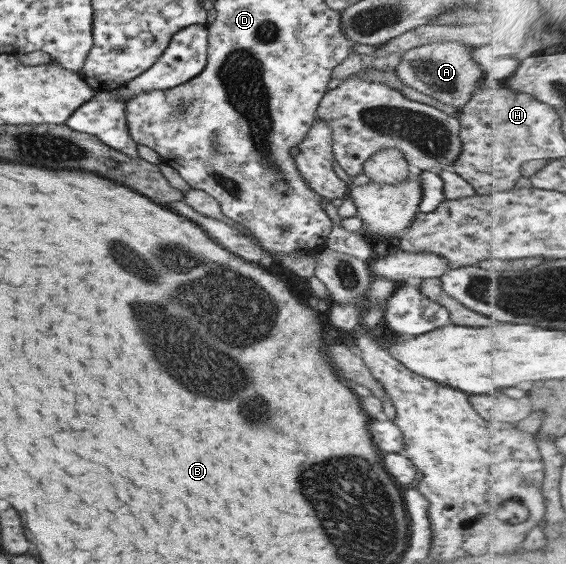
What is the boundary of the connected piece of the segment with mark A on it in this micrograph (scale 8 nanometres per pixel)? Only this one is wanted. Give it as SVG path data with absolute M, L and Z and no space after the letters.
M443 40L403 52L395 73L403 83L445 105L460 109L479 88L485 76L472 58L473 48L463 42Z

